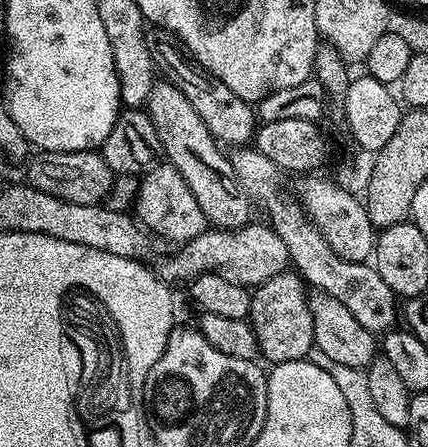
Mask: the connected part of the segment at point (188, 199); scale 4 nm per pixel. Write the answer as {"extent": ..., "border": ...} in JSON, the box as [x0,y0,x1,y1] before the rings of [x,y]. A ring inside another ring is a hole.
{"extent":[135,161,207,245],"border":[[[161,161],[156,167],[140,176],[137,200],[135,202],[135,219],[146,232],[158,235],[173,245],[189,243],[199,233],[207,229],[203,209],[199,209],[199,201],[195,201],[195,193],[187,189],[187,181],[183,181],[179,169],[175,169],[168,161]]]}

